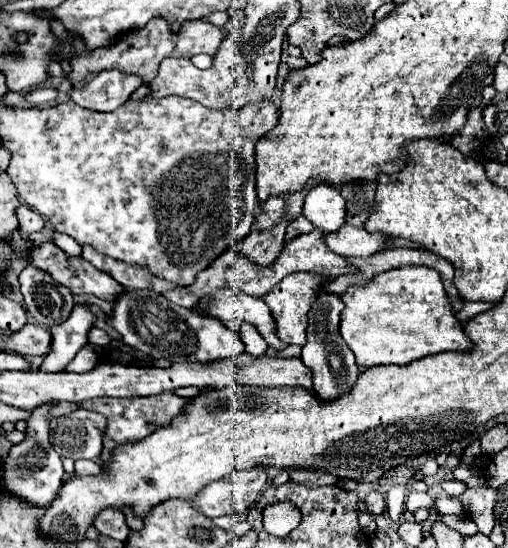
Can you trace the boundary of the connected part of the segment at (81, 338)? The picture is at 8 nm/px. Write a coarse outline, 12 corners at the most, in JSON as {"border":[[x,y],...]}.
{"border":[[87,306],[51,326],[41,372],[65,372],[87,344],[95,316]]}

